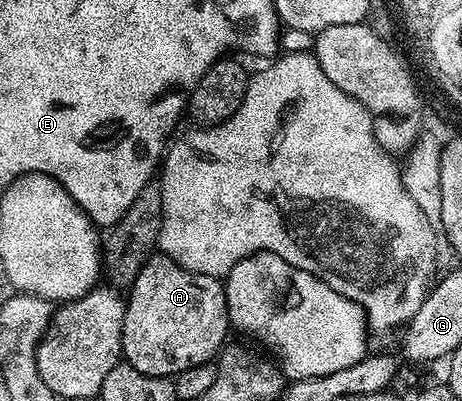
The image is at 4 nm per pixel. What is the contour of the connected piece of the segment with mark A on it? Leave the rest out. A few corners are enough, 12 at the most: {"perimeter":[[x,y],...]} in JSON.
{"perimeter":[[152,254],[122,358],[174,377],[228,342],[227,289]]}

